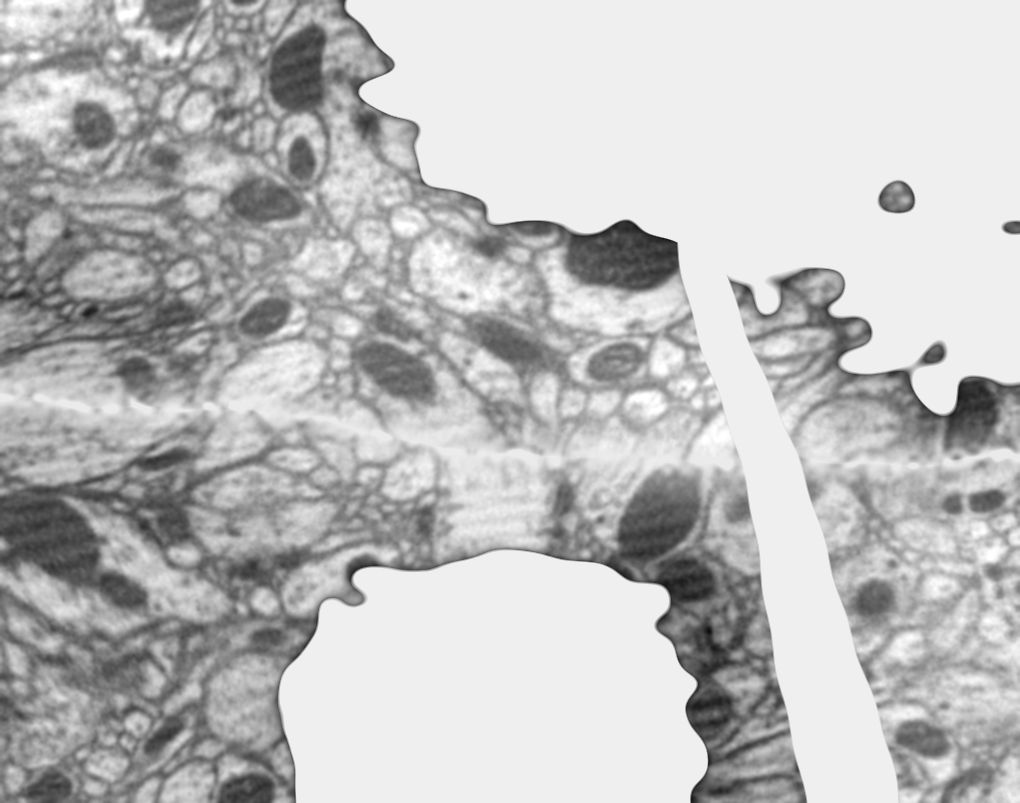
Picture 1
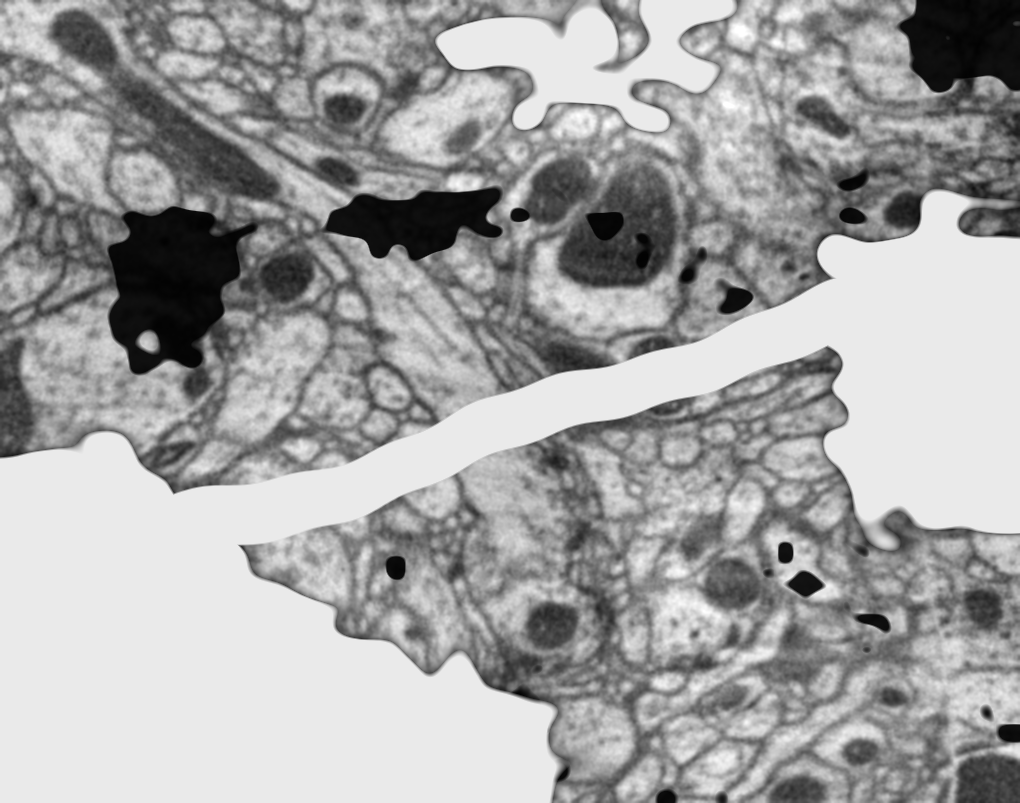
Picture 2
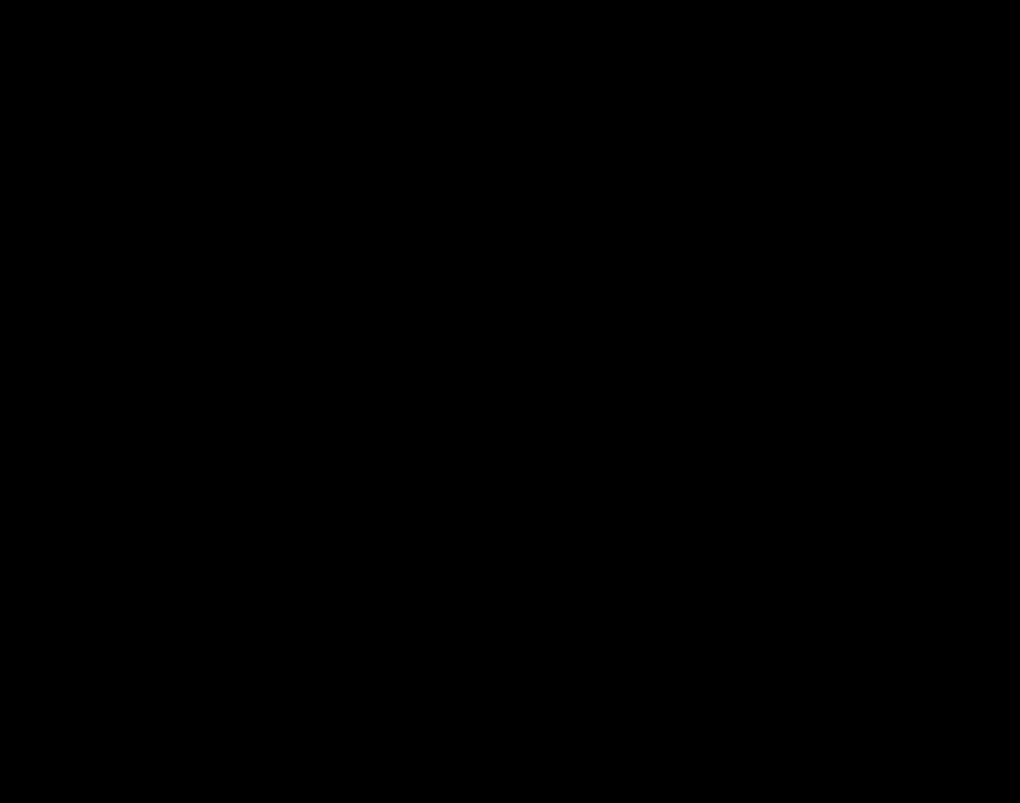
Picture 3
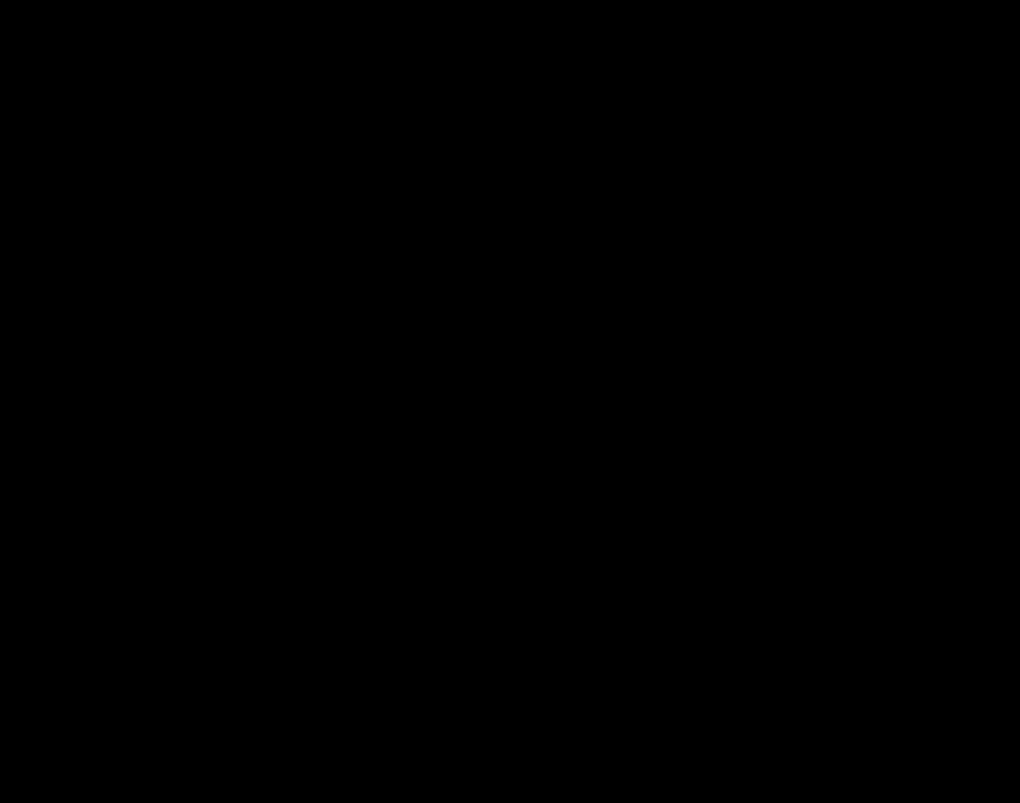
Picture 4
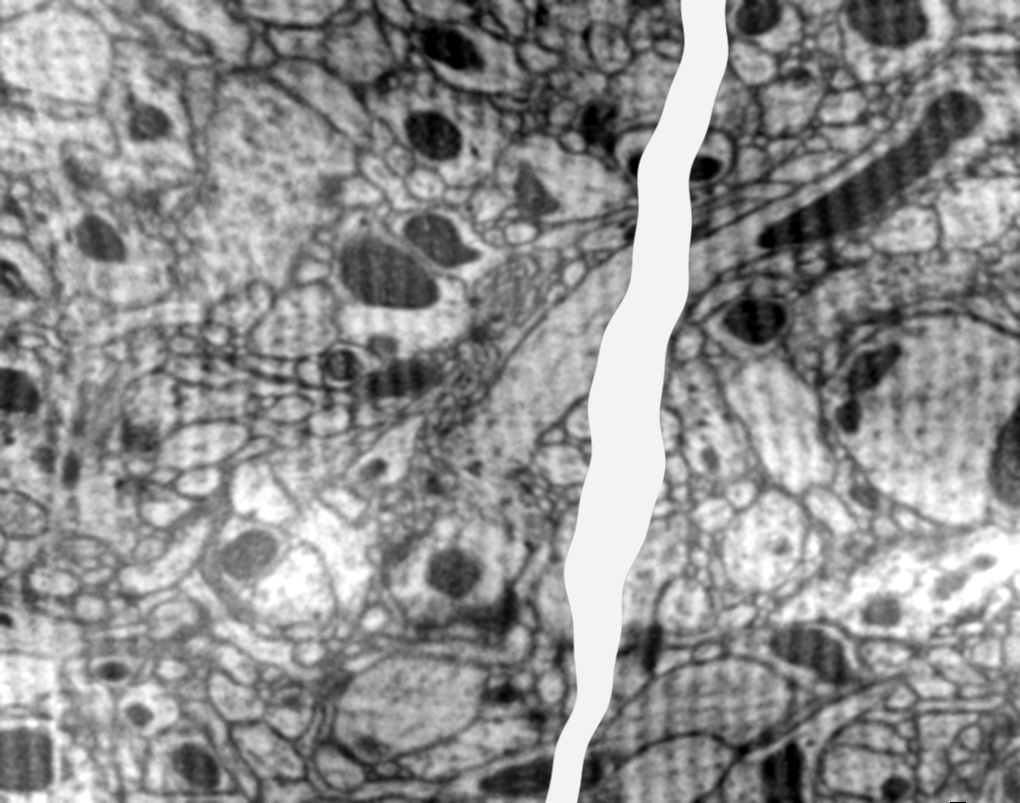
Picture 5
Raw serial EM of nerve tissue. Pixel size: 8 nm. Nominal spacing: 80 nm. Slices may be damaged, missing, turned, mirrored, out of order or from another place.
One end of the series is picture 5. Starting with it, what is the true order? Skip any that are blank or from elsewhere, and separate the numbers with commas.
5, 2, 1

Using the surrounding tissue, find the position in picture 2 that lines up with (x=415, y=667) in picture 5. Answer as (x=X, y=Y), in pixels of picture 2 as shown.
(x=572, y=707)

